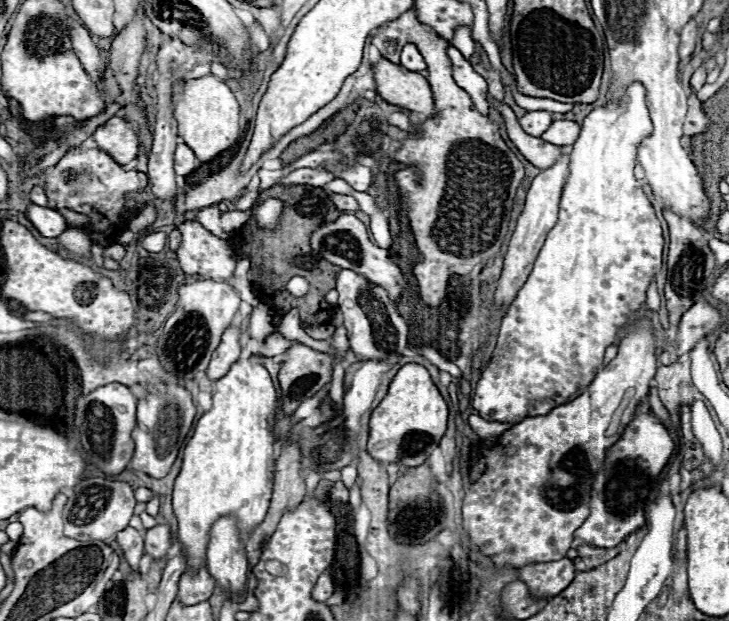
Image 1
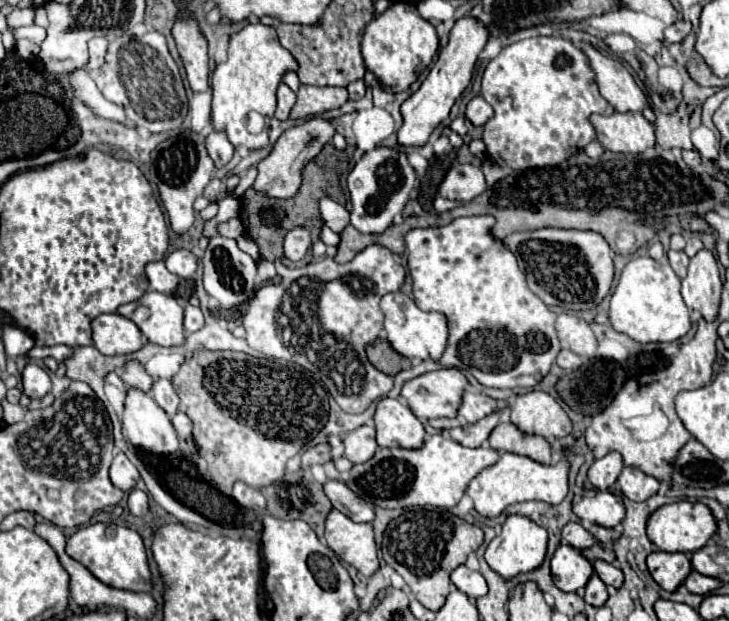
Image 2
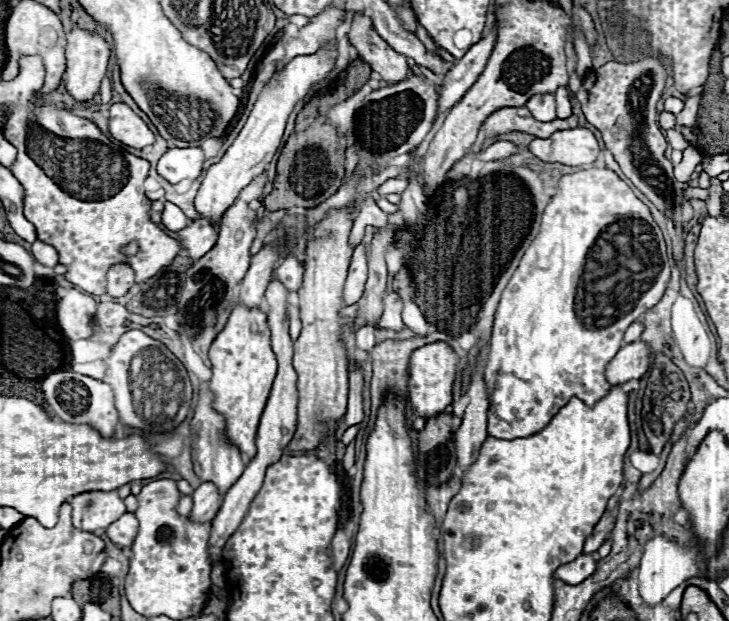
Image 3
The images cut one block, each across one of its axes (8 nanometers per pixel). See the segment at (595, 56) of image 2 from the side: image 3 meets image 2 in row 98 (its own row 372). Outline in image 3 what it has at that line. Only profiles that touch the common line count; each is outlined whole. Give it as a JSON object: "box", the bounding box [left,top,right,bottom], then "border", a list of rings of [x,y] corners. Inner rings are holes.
{"box":[606,340,654,386],"border":[[[644,340],[622,346],[606,368],[608,382],[614,386],[614,384],[624,384],[634,378],[642,378],[650,368],[652,354],[654,350]]]}

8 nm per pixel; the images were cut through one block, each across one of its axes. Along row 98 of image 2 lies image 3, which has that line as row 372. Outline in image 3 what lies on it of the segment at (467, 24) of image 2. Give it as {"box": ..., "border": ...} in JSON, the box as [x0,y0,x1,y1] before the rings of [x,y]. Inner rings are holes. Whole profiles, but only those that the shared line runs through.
{"box":[406,342,458,420],"border":[[[444,342],[426,344],[426,346],[422,346],[422,348],[412,352],[410,362],[408,362],[406,400],[410,402],[410,406],[416,412],[416,416],[422,416],[422,418],[428,420],[432,416],[442,414],[446,410],[446,406],[452,404],[452,388],[454,388],[454,380],[456,380],[456,364],[458,364],[456,352]]]}

